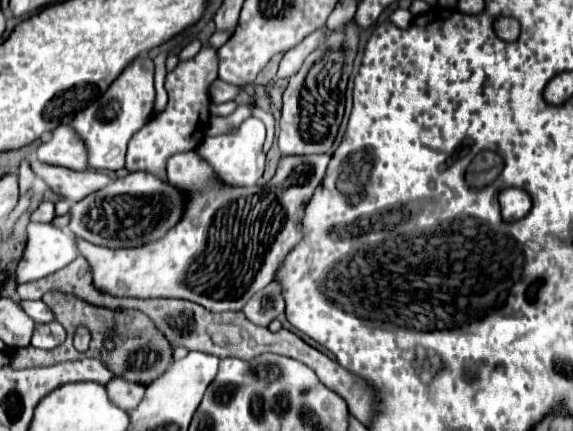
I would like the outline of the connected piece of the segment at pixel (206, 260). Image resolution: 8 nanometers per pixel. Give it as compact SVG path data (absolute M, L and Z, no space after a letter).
M197 151L177 153L167 161L167 175L173 187L181 189L185 195L185 209L181 221L167 231L165 237L151 241L141 247L109 249L93 245L89 241L77 239L79 253L87 259L95 289L109 293L113 297L175 297L187 299L203 305L213 313L221 311L241 311L243 305L265 285L273 281L273 273L279 269L285 253L301 241L301 217L303 209L321 183L329 155L281 155L277 171L265 185L253 187L233 187L225 185L213 171L213 167L199 157Z

